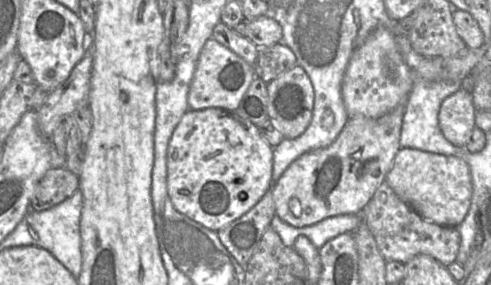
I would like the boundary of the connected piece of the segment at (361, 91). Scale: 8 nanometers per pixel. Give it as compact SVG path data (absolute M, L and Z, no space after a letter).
M386 27L376 28L352 54L346 67L341 95L349 117L379 118L406 103L414 85L414 74L405 63L398 44Z

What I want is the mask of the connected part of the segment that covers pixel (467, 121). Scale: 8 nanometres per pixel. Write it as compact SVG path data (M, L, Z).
M460 88L445 98L440 106L439 127L454 146L464 147L475 127L475 108L471 93Z

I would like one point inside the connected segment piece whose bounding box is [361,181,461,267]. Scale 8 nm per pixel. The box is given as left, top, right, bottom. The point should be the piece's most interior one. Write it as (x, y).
(400, 232)

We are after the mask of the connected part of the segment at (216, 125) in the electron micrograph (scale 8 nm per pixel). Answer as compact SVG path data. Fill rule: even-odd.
M207 108L203 110L188 110L175 128L169 142L167 152L167 187L168 194L175 209L196 221L204 227L218 232L231 222L237 220L247 213L272 187L272 169L273 169L273 147L271 147L261 136L256 125L249 120L240 117L235 111L227 111L220 108Z

